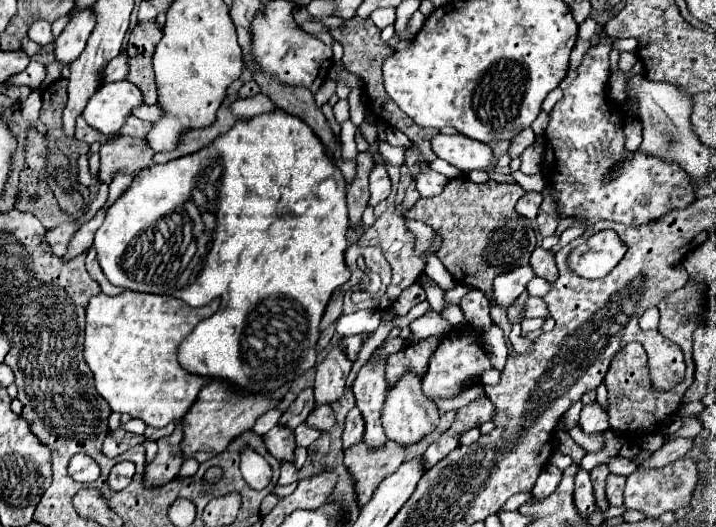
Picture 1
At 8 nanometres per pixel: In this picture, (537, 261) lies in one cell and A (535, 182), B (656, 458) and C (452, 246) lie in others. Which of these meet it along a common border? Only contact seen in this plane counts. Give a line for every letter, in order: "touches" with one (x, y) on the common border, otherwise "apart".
A: apart
B: apart
C: touches (530, 256)

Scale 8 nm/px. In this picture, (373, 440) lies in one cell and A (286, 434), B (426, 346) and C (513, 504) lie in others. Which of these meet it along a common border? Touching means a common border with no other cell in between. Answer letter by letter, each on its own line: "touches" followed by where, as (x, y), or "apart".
A: apart
B: touches (385, 374)
C: apart

